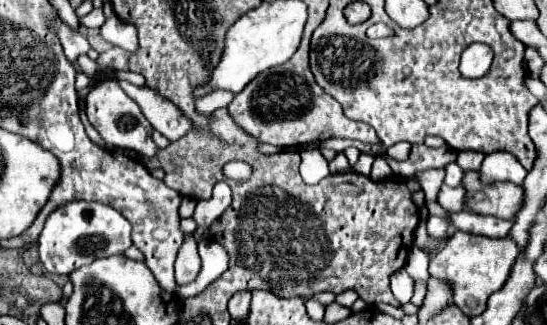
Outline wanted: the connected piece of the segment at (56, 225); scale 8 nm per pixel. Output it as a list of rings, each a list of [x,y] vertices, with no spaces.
[[[69,201],[57,207],[45,221],[39,235],[39,259],[49,273],[67,275],[97,257],[119,255],[133,245],[131,223],[113,207],[97,201]]]

